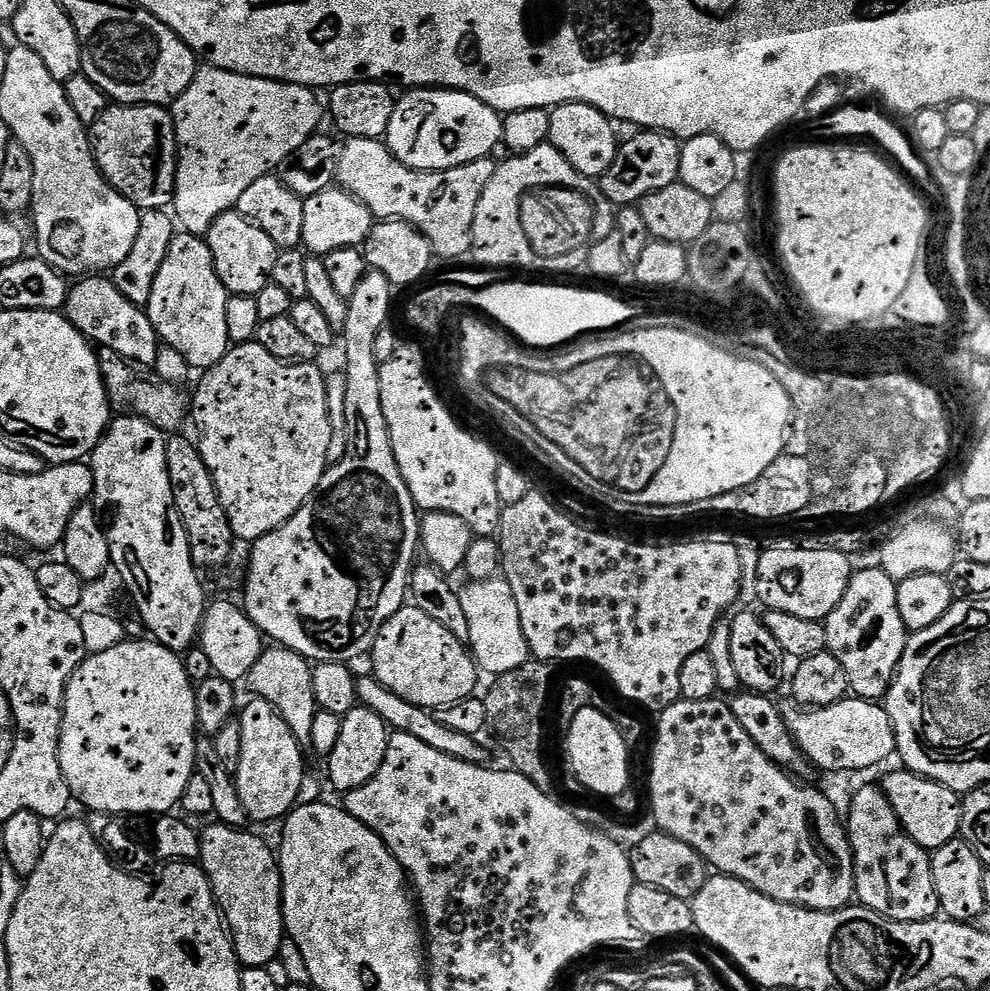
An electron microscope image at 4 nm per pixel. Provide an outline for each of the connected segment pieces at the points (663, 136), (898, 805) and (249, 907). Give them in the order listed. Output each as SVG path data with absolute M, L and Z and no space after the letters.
M640 130L628 141L621 143L616 150L614 162L610 162L610 170L598 178L602 194L614 206L636 206L642 198L662 190L666 186L677 183L680 178L681 141L667 132Z
M899 771L890 773L882 781L882 787L884 797L900 820L901 829L906 836L908 832L907 839L925 850L946 846L946 842L957 839L960 836L961 797L945 784L927 780L925 776L918 776L915 772Z
M212 822L208 829L203 829L200 832L200 858L199 865L204 869L206 878L210 882L212 892L216 896L216 903L222 913L222 919L230 933L232 948L236 952L236 959L240 961L244 968L266 968L271 960L277 959L281 955L280 947L283 946L284 940L286 944L286 929L284 927L284 887L282 886L282 878L280 877L280 862L277 853L263 840L260 836L255 836L254 833L248 832L244 828L232 828L228 824Z

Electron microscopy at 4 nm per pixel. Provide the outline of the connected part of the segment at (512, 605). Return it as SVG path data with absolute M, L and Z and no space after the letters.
M502 578L474 580L459 589L462 611L470 626L466 644L481 673L489 672L495 678L518 670L530 658L526 634L522 634L522 618L518 618L518 602L514 602L514 590Z

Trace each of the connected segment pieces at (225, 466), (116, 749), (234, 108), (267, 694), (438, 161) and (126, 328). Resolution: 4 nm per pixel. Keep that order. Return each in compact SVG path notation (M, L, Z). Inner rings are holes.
M255 342L237 344L229 347L228 353L216 365L207 369L204 376L196 384L196 393L190 396L190 424L200 431L198 447L202 458L206 462L209 474L214 478L214 486L218 490L218 498L226 510L226 518L232 527L232 535L237 541L248 540L255 542L266 534L270 534L278 526L282 526L297 512L314 494L318 482L322 482L324 473L330 465L326 454L330 447L330 406L326 402L326 372L319 368L319 363L287 364L284 360L274 358L274 354L262 350L262 346Z
M125 638L120 644L111 646L110 650L85 656L78 670L74 670L64 695L64 721L60 727L60 765L68 783L68 789L72 791L77 801L81 800L88 807L88 810L105 814L147 816L171 813L179 805L182 790L186 790L186 782L190 782L196 770L196 741L198 739L194 680L188 677L188 668L180 660L183 659L177 653L171 652L166 646L157 644L151 638L138 640Z
M211 66L197 67L196 76L190 82L190 86L170 106L172 121L176 127L176 147L180 153L178 170L176 171L176 198L174 201L174 209L176 208L174 216L178 221L179 227L183 231L189 232L191 236L204 236L210 230L213 222L223 212L231 212L235 209L238 198L242 198L243 192L253 182L258 182L258 178L263 176L273 175L277 169L284 165L286 158L290 158L290 154L294 154L294 150L298 150L298 146L302 146L302 142L306 142L312 136L317 135L321 131L320 123L326 120L326 108L322 100L319 100L316 96L319 95L313 89L301 84L284 84L280 80L243 76L242 74L234 74L230 70L222 70L221 68L213 68Z
M279 646L265 647L264 653L254 662L246 681L247 687L252 687L251 695L257 700L270 702L282 714L286 726L294 734L301 748L311 749L310 733L314 727L314 714L318 710L314 698L314 682L312 681L313 665L297 652Z
M413 88L405 91L397 99L394 118L390 118L386 143L388 149L407 168L419 172L441 172L454 166L466 166L475 160L483 160L493 155L492 151L501 147L504 125L501 113L495 112L486 102L474 98L469 92L453 92L450 88Z
M93 274L77 279L69 287L62 312L93 345L114 350L114 354L122 354L128 363L144 370L155 365L162 341L147 311L139 304L131 304L107 275Z

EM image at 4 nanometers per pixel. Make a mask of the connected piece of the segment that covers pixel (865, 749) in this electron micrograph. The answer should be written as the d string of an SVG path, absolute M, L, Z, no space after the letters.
M845 698L825 708L801 710L799 707L792 706L792 709L784 712L784 720L796 740L796 745L803 752L804 759L813 769L821 768L824 772L860 772L863 768L872 768L875 764L880 764L883 760L897 755L894 726L890 722L888 711L880 702Z

